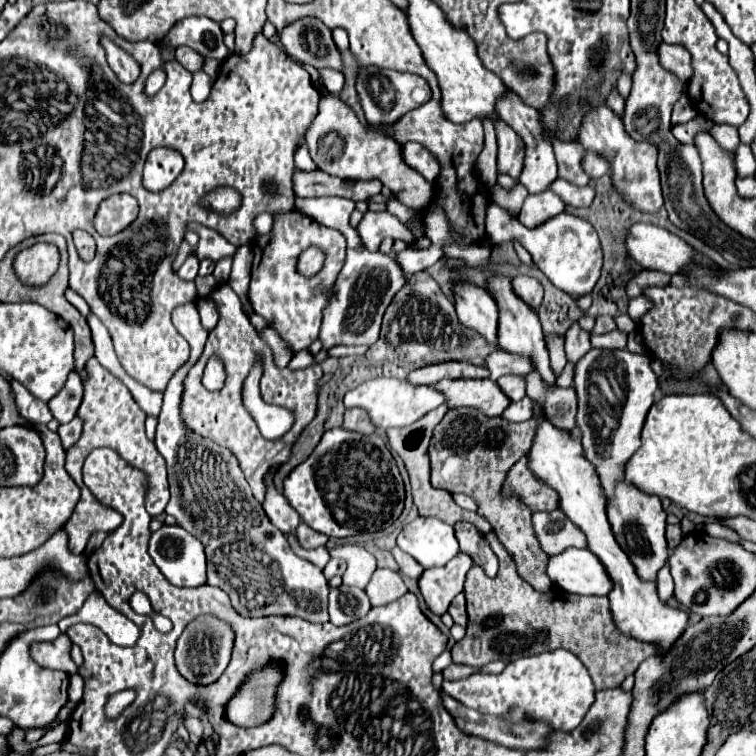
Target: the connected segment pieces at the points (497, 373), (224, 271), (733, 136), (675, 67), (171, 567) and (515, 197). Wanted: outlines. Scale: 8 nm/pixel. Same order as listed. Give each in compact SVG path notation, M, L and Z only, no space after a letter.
M502 349L490 353L484 359L484 367L490 371L490 379L498 381L502 375L522 375L522 373L530 373L530 365L526 365L526 361L522 361L522 357L510 357L510 353L502 353Z
M218 261L216 263L216 269L214 269L214 277L218 283L226 283L228 281L228 275L230 275L230 267L232 267L232 261Z
M714 125L710 129L710 135L716 139L716 143L720 145L722 151L726 153L734 153L740 139L738 139L738 129L732 125Z
M660 43L658 57L660 57L660 65L668 73L674 73L682 83L686 83L690 79L690 73L692 73L692 69L690 69L690 53L686 53L686 49L682 49L682 45Z
M162 525L158 531L154 531L150 535L148 553L154 559L154 563L158 565L158 569L162 571L162 575L172 585L198 587L198 585L206 583L206 557L204 557L202 543L194 535L180 529L178 525Z
M518 181L512 189L504 189L504 187L500 187L500 185L496 183L492 197L494 197L494 201L496 201L504 211L518 215L524 199L528 197L528 191L526 191L526 187L524 187L520 181Z

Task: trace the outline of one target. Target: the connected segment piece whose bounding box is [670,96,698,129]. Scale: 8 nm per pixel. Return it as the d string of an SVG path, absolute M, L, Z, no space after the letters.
M682 96L673 107L671 115L671 129L677 124L687 123L697 114L698 112L694 107L692 107L692 103L688 100L688 96Z

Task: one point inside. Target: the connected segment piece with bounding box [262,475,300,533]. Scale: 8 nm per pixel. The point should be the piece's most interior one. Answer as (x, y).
(278, 510)

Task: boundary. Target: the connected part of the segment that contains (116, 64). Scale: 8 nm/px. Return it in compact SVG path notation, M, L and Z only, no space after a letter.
M106 37L102 39L102 45L106 47L106 55L108 55L108 65L112 67L112 71L118 75L118 79L122 83L134 83L140 75L140 67L138 63L122 49L118 49L112 41L108 41Z

